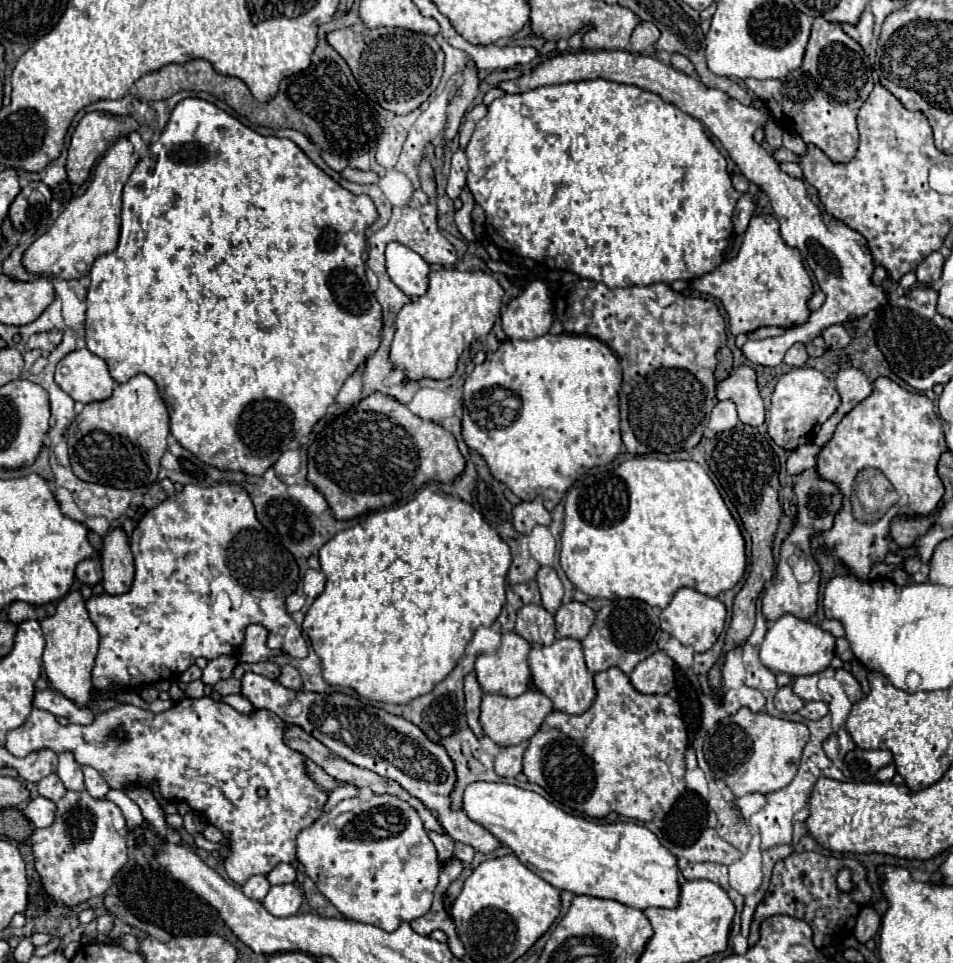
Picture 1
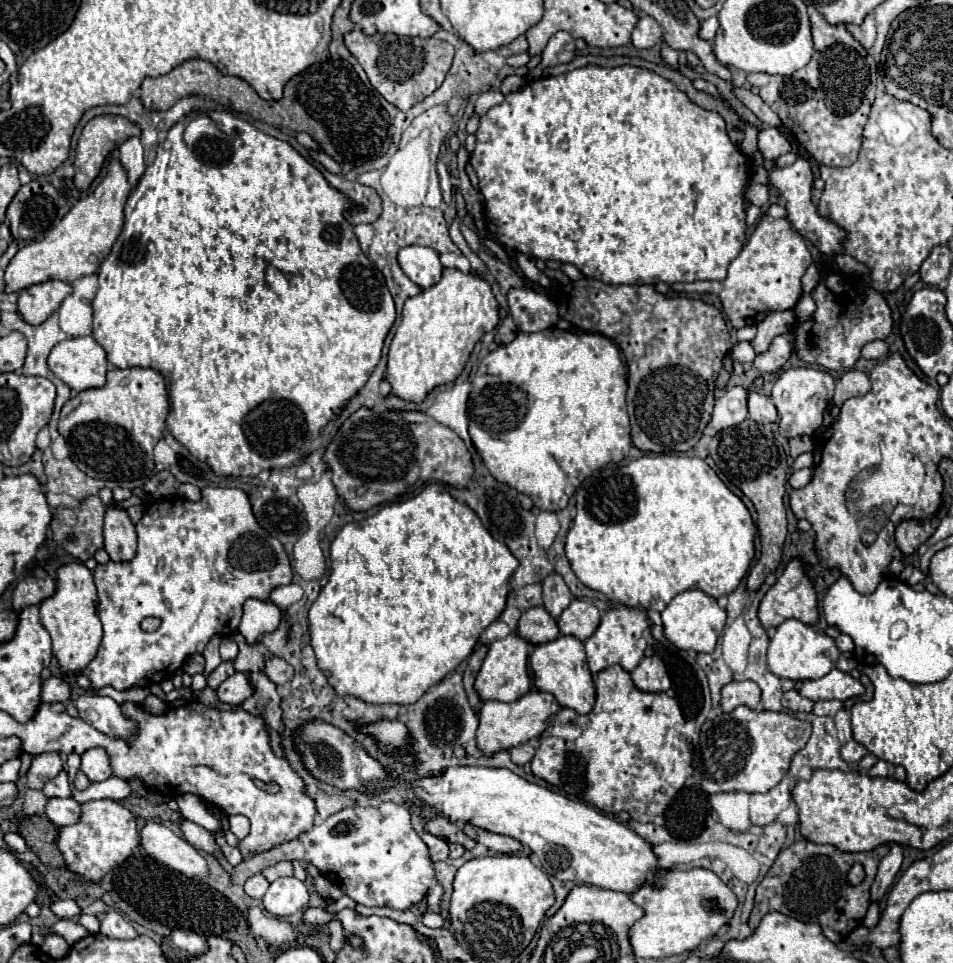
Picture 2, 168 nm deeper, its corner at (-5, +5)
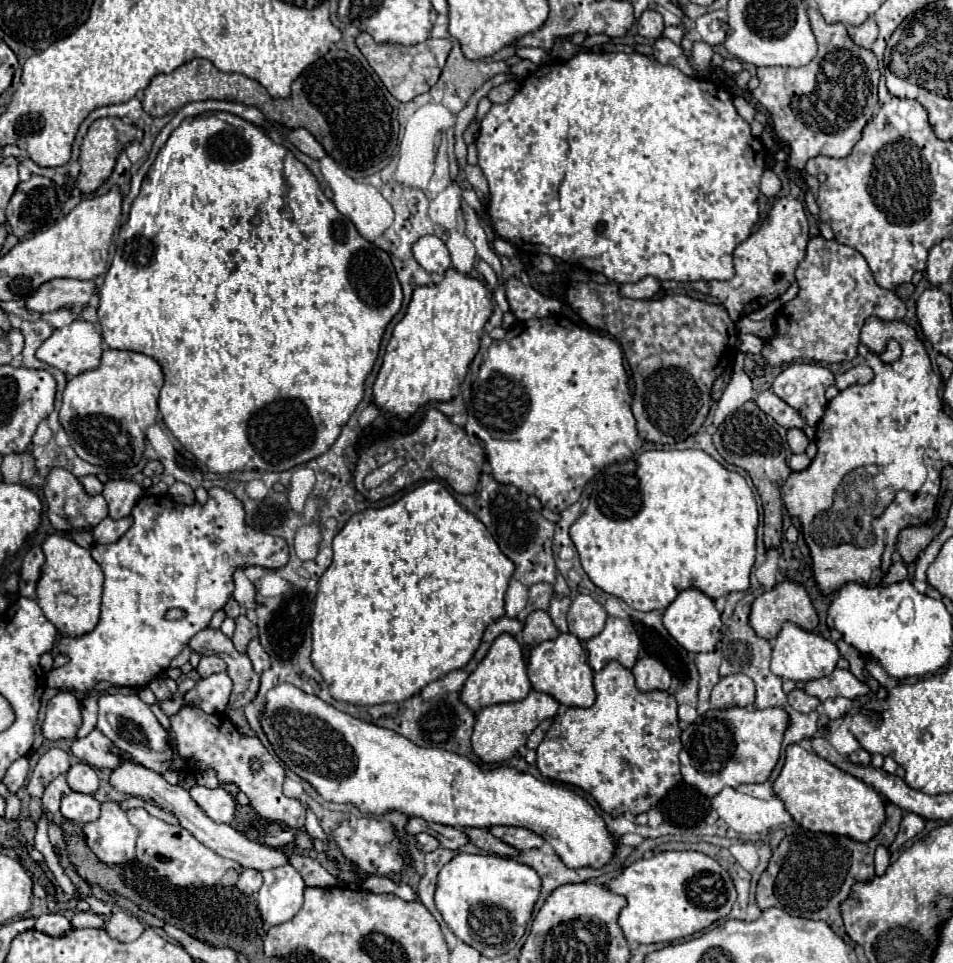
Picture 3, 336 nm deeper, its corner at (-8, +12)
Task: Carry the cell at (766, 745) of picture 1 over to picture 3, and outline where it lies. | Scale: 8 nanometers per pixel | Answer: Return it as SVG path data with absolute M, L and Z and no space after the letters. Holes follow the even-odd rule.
M742 707L710 709L682 731L682 777L706 797L724 787L742 783L764 783L780 757L782 735L788 727L788 713L780 707L746 711Z

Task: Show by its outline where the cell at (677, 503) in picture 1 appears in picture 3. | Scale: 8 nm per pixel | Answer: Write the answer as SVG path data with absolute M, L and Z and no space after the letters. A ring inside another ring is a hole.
M698 449L646 451L638 459L608 465L604 471L600 471L594 477L592 487L594 489L592 489L592 495L590 495L590 505L586 507L584 515L570 527L570 537L572 537L572 541L578 549L578 555L580 555L580 561L582 561L582 567L584 567L586 575L602 591L620 597L626 605L630 605L632 609L638 609L638 611L664 611L676 599L678 591L684 591L684 589L690 589L690 587L706 593L710 599L718 599L718 597L734 593L734 591L746 591L750 587L750 571L752 571L756 561L759 514L758 509L756 509L754 493L752 493L752 489L748 487L746 479L740 473L728 471L716 459L712 459L708 453L698 451Z

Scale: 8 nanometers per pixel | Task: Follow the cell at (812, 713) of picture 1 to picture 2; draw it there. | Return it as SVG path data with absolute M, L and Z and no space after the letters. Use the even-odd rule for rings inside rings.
M819 700L813 706L813 714L817 716L835 716L835 712L841 708L839 700Z

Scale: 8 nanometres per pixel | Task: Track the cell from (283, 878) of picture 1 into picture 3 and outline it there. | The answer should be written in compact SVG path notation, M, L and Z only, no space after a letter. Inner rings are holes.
M112 745L112 753L116 753L116 757L120 757L120 765L116 769L112 769L112 773L110 773L110 785L116 791L122 791L122 793L128 793L128 795L134 795L134 797L142 797L142 799L144 797L146 799L152 799L158 807L162 807L166 811L172 811L178 817L180 825L186 827L186 829L190 829L214 853L218 853L218 855L222 855L226 859L234 859L234 861L242 863L244 867L252 867L252 869L258 869L258 871L274 869L274 867L280 867L280 865L286 865L288 863L288 859L282 853L282 849L274 849L274 847L268 847L264 843L250 841L242 833L238 833L236 829L232 829L230 825L214 823L194 803L194 799L190 797L190 793L186 789L182 789L180 785L170 785L160 773L152 773L152 769L140 765L138 761L132 761L132 757L128 757L128 753L120 751L116 745Z

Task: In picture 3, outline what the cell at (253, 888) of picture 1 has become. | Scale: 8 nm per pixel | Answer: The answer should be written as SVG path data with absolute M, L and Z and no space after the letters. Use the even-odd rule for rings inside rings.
M246 869L246 871L240 875L238 883L236 883L238 891L242 891L244 895L256 893L256 891L260 889L260 885L262 885L262 875L260 875L260 871L256 871L256 869Z

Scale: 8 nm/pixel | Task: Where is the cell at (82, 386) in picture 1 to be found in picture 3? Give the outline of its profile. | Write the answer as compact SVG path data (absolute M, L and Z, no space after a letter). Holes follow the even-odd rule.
M76 319L54 333L38 347L36 357L68 377L78 375L100 365L102 355L102 337L92 323Z

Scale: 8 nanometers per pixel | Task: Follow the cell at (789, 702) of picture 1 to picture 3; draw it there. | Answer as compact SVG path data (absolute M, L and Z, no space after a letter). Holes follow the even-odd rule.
M794 689L792 693L788 693L788 701L790 701L790 705L792 705L796 711L800 711L800 713L810 713L810 711L814 711L814 709L818 707L818 703L820 703L820 699L806 695L802 689Z

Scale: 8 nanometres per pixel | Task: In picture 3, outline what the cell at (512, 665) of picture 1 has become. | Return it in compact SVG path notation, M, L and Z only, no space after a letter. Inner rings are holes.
M504 633L492 643L486 657L478 663L476 671L468 675L468 681L464 681L464 687L460 691L460 701L464 701L464 705L468 705L468 709L476 713L488 705L522 701L530 693L530 689L532 685L526 675L526 663L522 657L522 649L512 635Z

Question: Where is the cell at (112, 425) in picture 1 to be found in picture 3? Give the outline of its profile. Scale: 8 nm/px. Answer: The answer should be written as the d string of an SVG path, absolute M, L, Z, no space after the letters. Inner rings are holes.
M106 349L96 369L68 379L60 423L76 455L92 465L116 469L136 465L144 453L144 431L158 417L158 393L162 385L162 369L152 357L118 349Z

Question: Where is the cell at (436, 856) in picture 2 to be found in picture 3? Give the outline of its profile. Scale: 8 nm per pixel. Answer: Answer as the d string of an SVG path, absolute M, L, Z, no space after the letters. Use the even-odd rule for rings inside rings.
M420 833L420 835L416 835L416 847L418 847L422 853L428 853L428 851L438 849L440 845L438 845L438 841L436 841L432 835Z

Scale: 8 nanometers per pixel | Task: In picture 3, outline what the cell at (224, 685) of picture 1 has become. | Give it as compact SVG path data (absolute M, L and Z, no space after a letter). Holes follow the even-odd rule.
M210 655L210 657L202 657L198 667L196 667L198 675L200 677L210 677L212 673L220 673L220 671L226 671L226 663L222 661L222 657L218 655Z

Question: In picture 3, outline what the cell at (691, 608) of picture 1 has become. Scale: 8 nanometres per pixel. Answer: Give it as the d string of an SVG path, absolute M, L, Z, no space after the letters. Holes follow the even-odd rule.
M686 589L680 591L678 597L668 605L668 609L662 615L664 627L666 631L674 637L674 641L684 647L688 653L702 653L702 651L712 651L720 631L722 631L722 621L720 621L720 613L714 607L714 601L704 595L698 589Z

